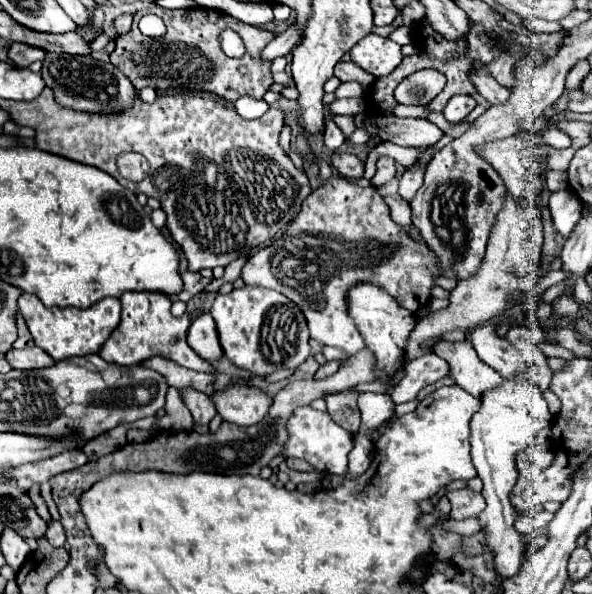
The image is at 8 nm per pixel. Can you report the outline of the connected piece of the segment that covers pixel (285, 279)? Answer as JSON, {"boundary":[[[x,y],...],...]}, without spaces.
{"boundary":[[[332,176],[320,188],[316,188],[304,200],[300,214],[290,224],[290,232],[284,232],[270,246],[260,248],[242,268],[242,280],[246,284],[272,288],[298,304],[298,308],[304,312],[308,320],[312,340],[324,346],[342,348],[348,354],[356,354],[364,348],[364,340],[354,320],[350,320],[344,302],[354,284],[374,284],[386,290],[402,308],[416,314],[430,302],[430,292],[436,286],[434,278],[438,276],[440,268],[434,252],[428,248],[426,242],[414,240],[406,228],[398,226],[390,218],[390,210],[378,194],[378,190],[374,186],[362,188],[342,176]]]}

